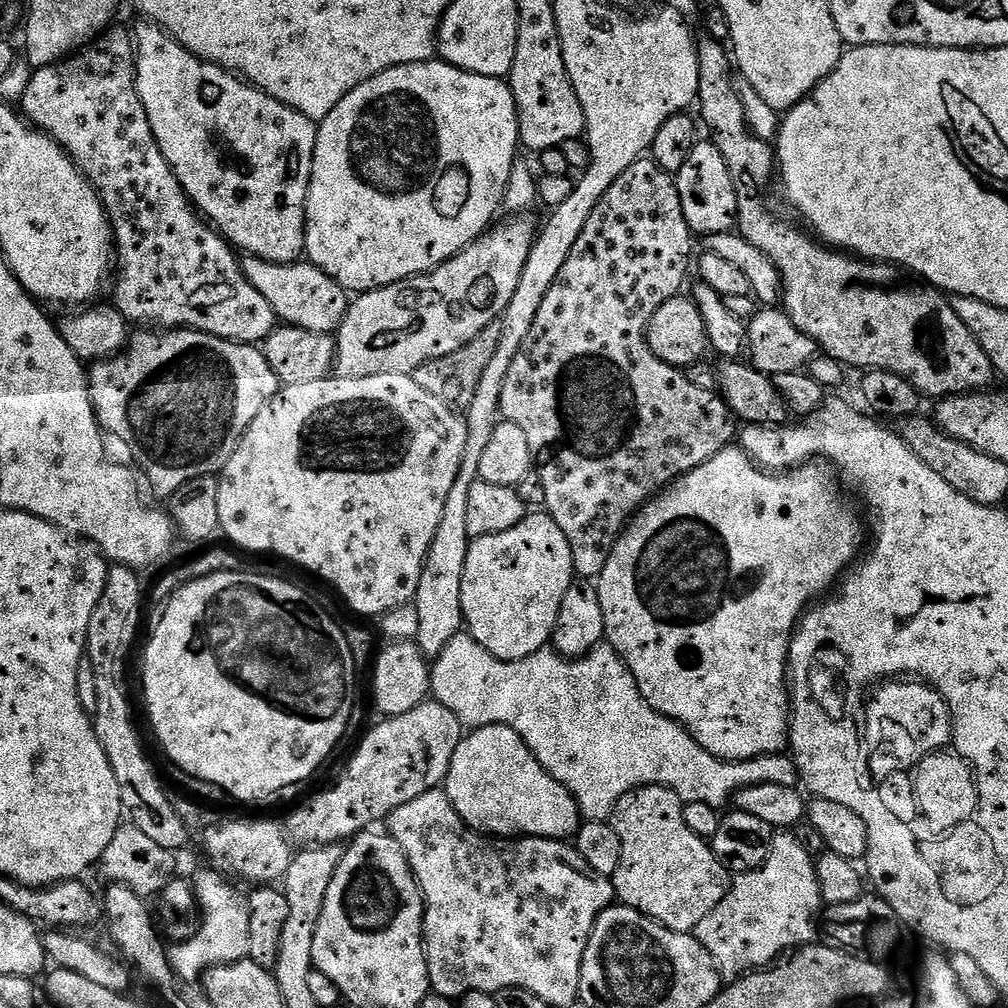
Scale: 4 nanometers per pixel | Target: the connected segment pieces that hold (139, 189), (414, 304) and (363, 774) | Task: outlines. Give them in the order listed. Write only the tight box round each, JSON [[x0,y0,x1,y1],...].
[[18,27,278,345],[335,218,538,378],[286,698,462,846]]

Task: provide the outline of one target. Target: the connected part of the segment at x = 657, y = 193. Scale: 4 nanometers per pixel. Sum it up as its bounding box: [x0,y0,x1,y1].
[500,158,738,581]

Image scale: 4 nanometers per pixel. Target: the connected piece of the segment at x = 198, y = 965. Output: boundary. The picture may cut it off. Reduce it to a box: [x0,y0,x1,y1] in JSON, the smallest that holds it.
[170,870,250,982]

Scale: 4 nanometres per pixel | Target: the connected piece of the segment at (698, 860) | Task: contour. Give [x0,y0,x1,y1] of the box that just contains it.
[610,786,734,933]

